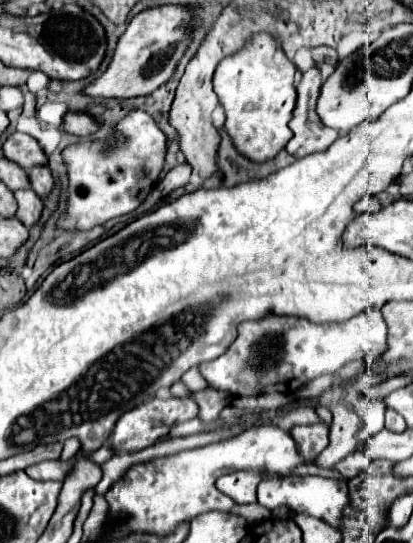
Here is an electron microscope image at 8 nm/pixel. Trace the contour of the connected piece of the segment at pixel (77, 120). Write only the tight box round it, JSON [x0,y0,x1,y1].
[64,113,98,137]

